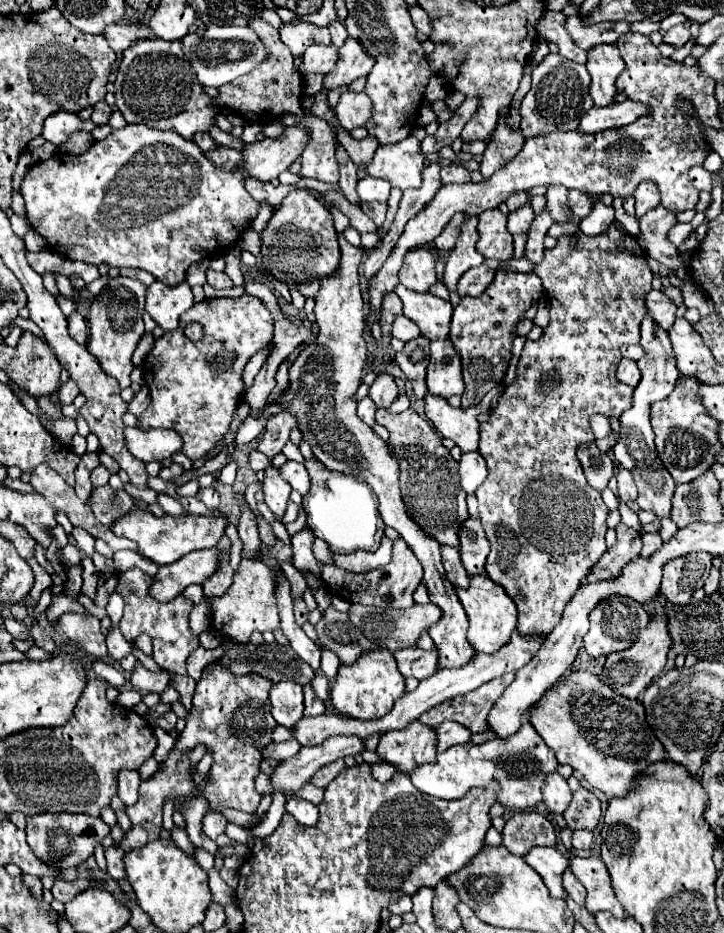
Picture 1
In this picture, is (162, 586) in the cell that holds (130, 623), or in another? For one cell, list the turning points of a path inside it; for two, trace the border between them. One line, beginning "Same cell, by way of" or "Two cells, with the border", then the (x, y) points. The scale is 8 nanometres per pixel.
Two cells, with the border (153, 577), (150, 595), (154, 599), (165, 603), (171, 602), (178, 595), (182, 595)

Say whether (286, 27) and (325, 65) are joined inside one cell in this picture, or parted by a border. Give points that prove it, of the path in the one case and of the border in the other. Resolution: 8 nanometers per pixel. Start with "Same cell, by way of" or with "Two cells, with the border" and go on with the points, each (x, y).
Two cells, with the border (302, 56), (305, 53), (305, 50), (309, 48), (309, 46), (312, 46), (313, 44), (329, 45), (332, 43)

